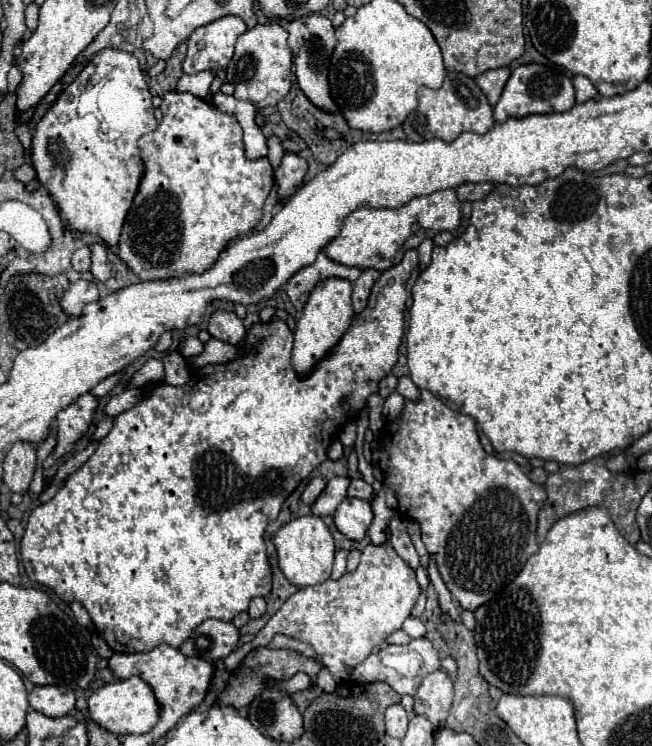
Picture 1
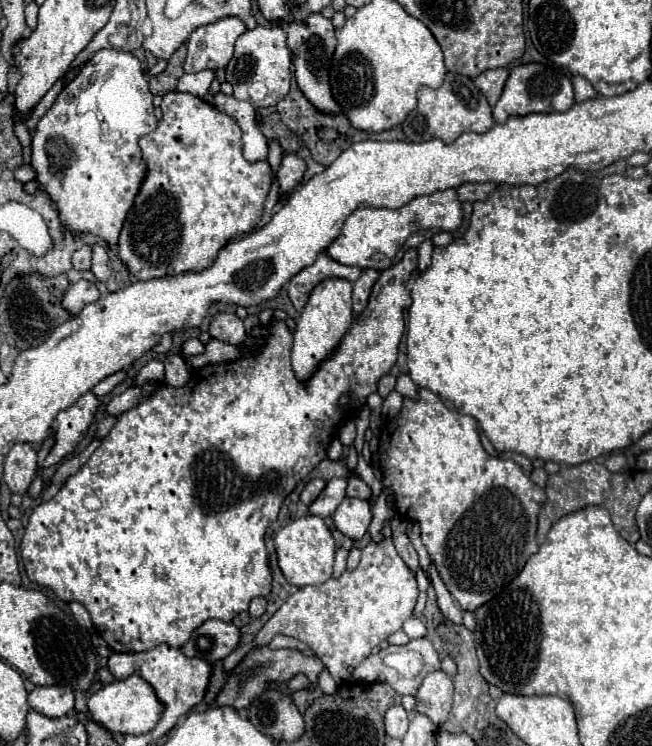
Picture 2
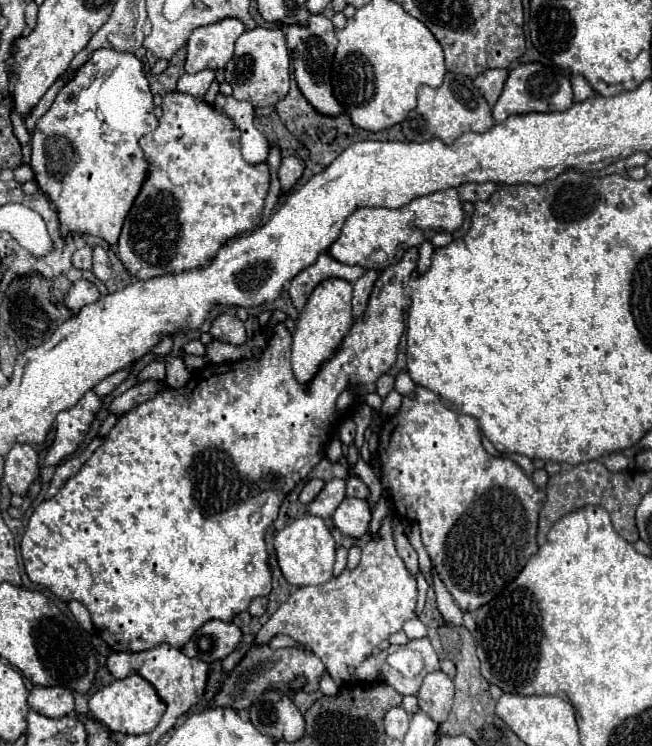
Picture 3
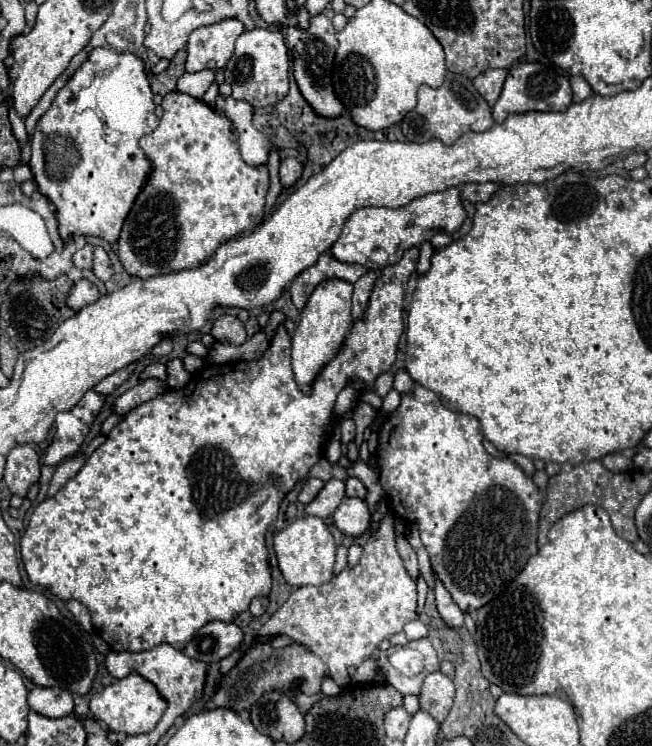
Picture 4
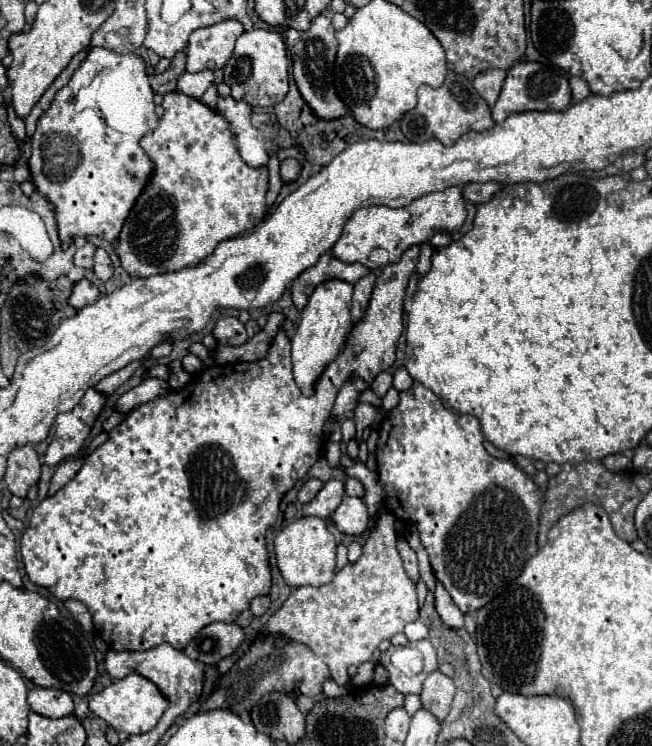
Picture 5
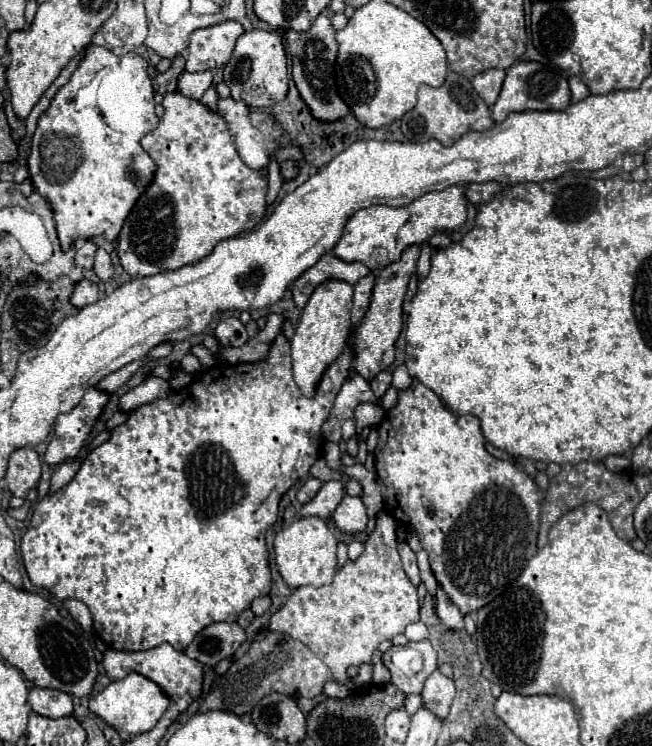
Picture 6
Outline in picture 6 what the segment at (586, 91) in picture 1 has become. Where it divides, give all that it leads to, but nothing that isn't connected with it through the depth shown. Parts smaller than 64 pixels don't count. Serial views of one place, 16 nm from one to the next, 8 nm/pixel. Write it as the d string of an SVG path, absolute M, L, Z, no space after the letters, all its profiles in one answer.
M572 76L568 82L570 82L570 96L572 96L572 102L584 100L584 98L590 94L590 92L588 92L588 88L586 88L586 84L584 84L580 78Z

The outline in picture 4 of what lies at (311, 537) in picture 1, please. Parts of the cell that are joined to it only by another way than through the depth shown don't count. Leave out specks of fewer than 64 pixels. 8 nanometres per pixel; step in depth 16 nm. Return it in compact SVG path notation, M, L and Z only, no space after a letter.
M304 516L294 520L292 524L288 524L284 530L276 534L274 550L276 550L278 568L290 586L308 586L308 584L320 586L334 578L336 542L322 518Z

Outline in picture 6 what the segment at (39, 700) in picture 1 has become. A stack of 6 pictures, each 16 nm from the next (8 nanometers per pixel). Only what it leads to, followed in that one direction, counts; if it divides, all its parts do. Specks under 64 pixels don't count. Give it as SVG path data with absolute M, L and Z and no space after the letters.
M34 688L28 694L30 708L46 718L62 718L72 714L72 698L58 690L48 688Z

